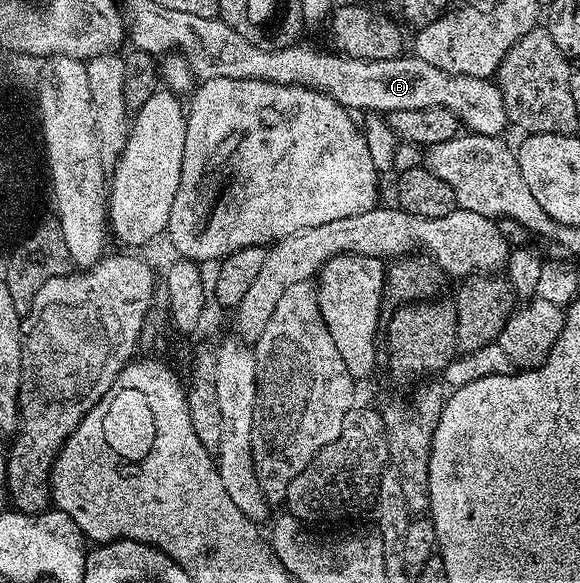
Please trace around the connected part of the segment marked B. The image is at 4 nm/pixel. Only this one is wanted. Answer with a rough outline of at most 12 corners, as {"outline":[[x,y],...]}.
{"outline":[[173,16],[194,77],[275,80],[350,110],[446,108],[507,128],[492,79],[412,54],[259,50],[217,16]]}

